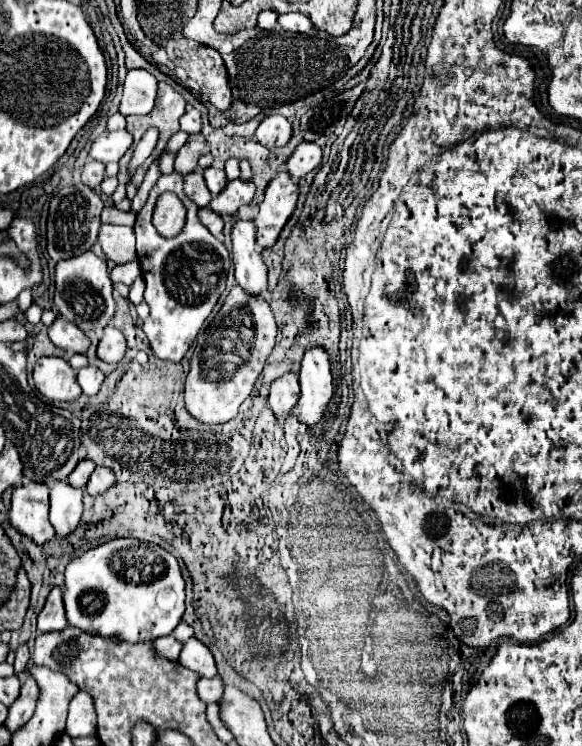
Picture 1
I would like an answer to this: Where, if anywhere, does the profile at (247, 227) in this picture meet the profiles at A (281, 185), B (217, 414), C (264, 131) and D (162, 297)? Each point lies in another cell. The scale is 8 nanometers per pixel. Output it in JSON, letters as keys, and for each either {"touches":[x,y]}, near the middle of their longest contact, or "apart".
{"A":{"touches":[255,236]},"B":{"touches":[246,293]},"C":"apart","D":{"touches":[231,258]}}

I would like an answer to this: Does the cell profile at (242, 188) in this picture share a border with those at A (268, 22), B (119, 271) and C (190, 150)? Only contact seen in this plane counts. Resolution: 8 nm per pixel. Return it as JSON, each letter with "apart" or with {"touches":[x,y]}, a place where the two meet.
{"A":"apart","B":"apart","C":"apart"}

